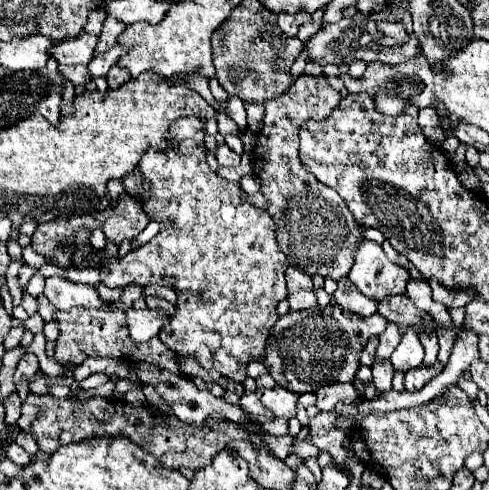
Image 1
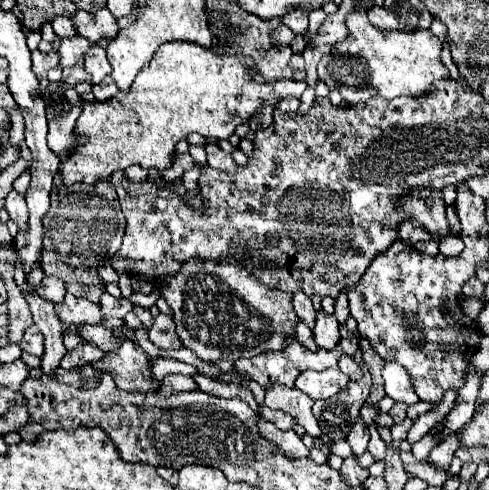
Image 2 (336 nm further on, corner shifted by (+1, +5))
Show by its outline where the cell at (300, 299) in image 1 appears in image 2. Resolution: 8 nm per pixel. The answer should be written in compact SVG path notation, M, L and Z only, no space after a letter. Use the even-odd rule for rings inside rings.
M317 312L317 322L313 328L313 338L319 348L333 350L341 338L339 334L339 322L335 316L329 316L325 312Z

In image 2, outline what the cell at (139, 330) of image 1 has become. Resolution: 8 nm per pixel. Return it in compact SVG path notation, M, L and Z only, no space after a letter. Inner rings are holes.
M65 294L65 300L55 304L55 312L59 320L67 326L71 324L101 324L103 314L97 304L87 298L77 298L73 294Z

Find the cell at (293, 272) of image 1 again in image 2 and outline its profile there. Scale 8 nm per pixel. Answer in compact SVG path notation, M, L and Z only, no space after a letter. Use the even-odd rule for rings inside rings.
M297 292L297 294L293 294L293 306L295 306L295 312L297 312L299 320L303 324L307 324L309 330L313 330L313 326L315 326L315 310L311 306L311 298L303 296L303 292Z

